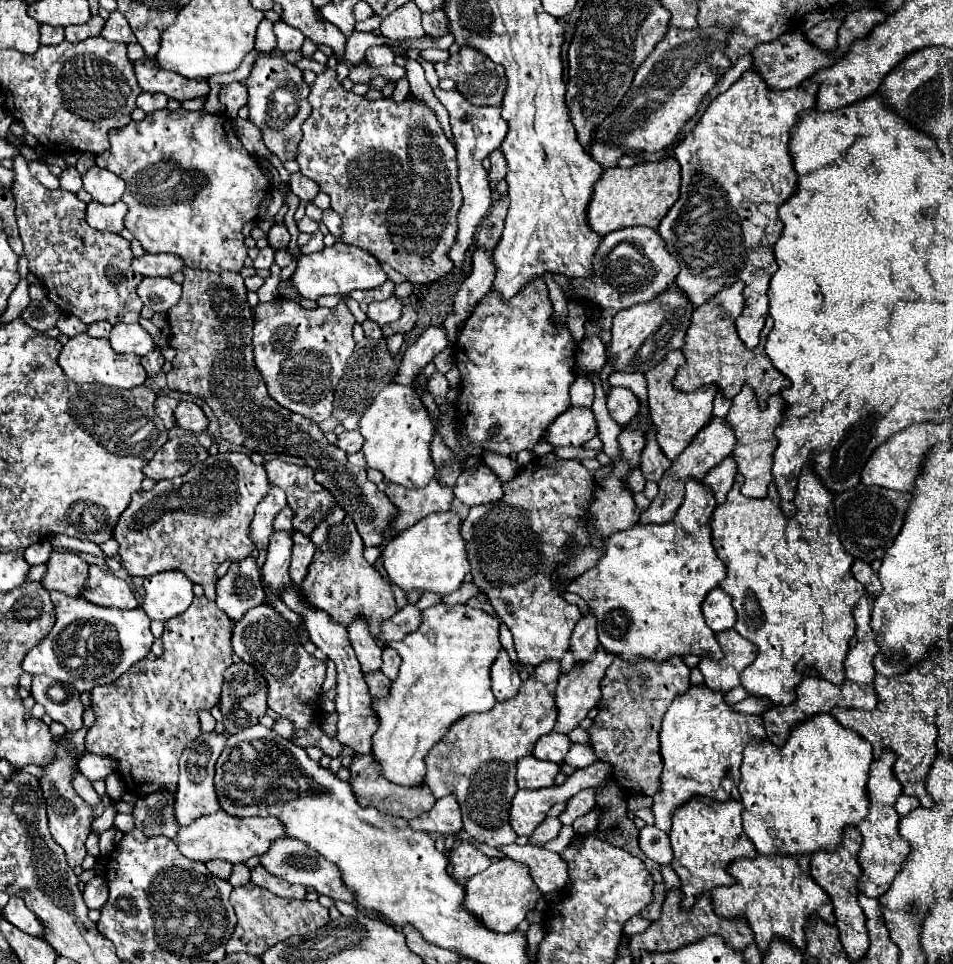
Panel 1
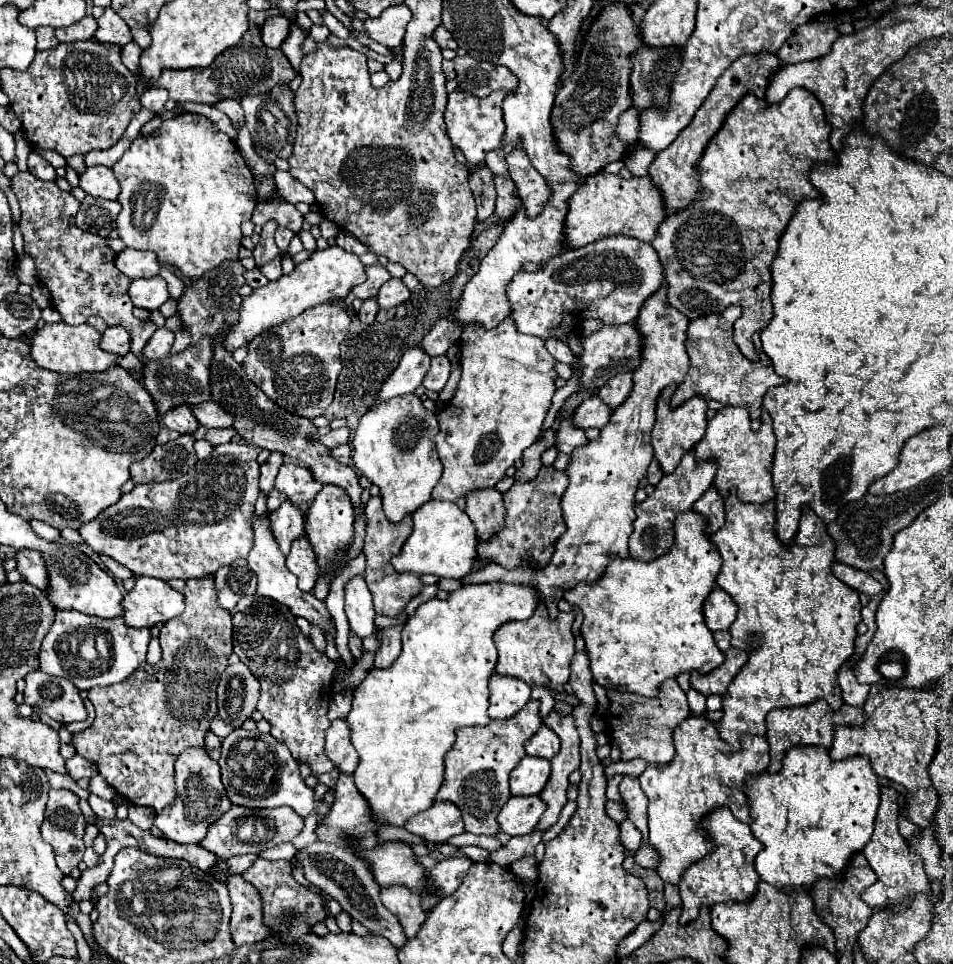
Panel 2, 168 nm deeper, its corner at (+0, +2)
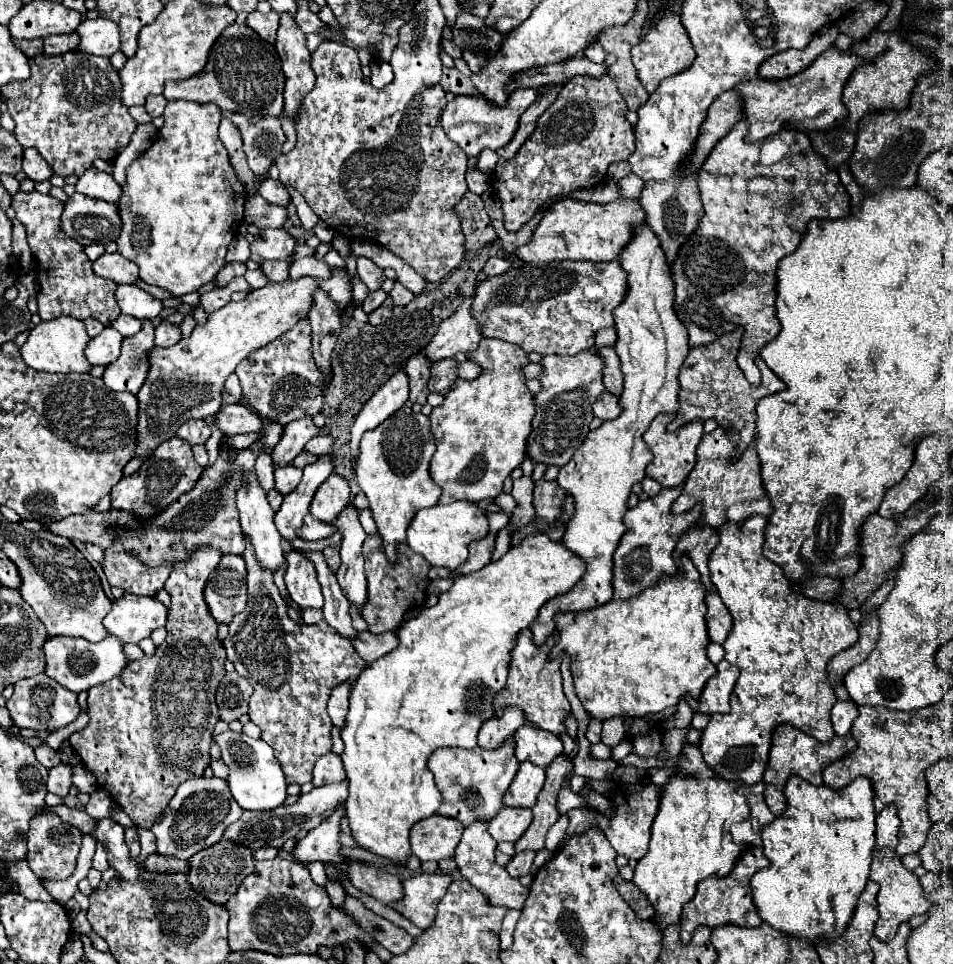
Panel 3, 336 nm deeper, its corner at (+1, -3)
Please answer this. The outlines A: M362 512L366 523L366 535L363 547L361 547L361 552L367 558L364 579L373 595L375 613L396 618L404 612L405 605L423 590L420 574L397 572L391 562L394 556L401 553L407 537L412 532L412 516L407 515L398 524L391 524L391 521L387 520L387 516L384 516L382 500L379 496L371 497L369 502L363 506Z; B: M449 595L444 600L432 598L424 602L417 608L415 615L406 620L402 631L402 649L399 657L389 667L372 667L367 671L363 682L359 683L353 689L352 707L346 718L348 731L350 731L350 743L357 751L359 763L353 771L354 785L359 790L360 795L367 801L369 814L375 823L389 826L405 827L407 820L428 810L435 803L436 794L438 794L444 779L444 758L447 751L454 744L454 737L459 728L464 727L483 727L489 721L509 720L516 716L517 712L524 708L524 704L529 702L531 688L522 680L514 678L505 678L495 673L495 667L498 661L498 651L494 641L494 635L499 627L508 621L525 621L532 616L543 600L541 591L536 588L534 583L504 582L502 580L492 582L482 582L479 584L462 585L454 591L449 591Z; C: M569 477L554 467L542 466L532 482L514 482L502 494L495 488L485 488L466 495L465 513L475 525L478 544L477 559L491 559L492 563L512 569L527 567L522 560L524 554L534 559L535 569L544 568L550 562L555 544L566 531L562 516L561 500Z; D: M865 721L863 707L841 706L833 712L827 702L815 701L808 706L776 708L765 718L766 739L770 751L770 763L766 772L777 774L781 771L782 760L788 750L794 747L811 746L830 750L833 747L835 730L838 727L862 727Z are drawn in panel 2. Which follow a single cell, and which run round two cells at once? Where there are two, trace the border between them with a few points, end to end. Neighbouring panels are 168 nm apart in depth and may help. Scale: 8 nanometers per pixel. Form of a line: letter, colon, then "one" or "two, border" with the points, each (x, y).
A: one
B: two, border (494, 673), (487, 682), (489, 703), (486, 714), (490, 720)
C: two, border (502, 495), (506, 512), (502, 530), (488, 539), (478, 541)
D: one

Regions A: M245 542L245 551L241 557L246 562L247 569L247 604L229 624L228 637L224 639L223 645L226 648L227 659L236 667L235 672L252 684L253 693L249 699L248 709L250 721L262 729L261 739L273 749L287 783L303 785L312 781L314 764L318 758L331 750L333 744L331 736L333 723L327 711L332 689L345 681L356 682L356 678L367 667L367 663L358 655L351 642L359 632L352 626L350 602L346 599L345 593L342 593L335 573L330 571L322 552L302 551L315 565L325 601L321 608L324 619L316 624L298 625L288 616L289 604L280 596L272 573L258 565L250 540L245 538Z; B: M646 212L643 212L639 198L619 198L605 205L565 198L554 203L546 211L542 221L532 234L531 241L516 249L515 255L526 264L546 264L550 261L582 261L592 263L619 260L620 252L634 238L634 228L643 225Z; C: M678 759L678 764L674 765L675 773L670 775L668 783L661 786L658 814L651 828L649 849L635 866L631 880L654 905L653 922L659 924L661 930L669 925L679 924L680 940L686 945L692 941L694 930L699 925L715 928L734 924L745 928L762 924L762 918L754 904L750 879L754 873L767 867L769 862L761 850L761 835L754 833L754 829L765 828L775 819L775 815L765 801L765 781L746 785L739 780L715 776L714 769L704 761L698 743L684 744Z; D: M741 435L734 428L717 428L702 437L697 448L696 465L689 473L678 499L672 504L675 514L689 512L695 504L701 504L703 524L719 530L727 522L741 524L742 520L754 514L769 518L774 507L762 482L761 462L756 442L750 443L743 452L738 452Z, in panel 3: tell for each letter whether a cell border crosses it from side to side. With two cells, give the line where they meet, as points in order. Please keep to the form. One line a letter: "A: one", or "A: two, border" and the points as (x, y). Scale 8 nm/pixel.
A: two, border (323, 619), (336, 631), (350, 641)
B: one
C: two, border (760, 847), (749, 845), (737, 857), (727, 873), (704, 878), (683, 905), (679, 923)
D: one

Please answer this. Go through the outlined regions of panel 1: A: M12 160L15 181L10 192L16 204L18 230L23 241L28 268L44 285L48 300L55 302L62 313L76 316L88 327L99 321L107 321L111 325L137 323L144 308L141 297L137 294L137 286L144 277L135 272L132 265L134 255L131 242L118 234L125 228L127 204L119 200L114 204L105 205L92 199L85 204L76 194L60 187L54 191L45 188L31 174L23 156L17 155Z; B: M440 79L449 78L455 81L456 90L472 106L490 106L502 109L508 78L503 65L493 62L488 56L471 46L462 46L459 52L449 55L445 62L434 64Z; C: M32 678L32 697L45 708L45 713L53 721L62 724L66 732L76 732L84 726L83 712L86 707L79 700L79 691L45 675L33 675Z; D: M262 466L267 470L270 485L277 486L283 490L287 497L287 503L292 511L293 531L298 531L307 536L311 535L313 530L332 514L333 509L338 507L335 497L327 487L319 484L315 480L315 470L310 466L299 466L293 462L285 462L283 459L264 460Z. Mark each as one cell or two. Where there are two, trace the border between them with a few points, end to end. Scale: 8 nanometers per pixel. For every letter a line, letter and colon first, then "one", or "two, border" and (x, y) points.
A: two, border (87, 204), (85, 219), (92, 227), (101, 231), (117, 233)
B: one
C: one
D: one

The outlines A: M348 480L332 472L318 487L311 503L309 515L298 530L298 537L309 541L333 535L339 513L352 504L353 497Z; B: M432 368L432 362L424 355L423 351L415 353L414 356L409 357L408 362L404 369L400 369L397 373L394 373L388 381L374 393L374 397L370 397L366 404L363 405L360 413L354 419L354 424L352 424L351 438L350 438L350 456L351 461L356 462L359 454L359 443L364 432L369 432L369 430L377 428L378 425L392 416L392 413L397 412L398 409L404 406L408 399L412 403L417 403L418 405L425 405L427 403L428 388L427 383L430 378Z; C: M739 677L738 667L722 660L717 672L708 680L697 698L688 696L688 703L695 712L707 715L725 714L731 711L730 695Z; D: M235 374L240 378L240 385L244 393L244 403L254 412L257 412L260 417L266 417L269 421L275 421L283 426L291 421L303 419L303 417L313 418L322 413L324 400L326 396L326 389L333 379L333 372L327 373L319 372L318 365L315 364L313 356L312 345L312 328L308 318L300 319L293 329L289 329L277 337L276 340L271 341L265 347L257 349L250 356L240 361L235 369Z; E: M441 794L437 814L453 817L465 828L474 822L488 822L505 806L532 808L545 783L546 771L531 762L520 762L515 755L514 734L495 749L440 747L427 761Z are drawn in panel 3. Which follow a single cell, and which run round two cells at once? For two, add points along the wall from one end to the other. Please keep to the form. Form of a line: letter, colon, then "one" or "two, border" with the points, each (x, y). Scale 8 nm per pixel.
A: two, border (309, 514), (318, 520), (334, 524)
B: two, border (404, 368), (409, 379), (409, 398)
C: one
D: one
E: two, border (520, 762), (502, 797), (505, 805)

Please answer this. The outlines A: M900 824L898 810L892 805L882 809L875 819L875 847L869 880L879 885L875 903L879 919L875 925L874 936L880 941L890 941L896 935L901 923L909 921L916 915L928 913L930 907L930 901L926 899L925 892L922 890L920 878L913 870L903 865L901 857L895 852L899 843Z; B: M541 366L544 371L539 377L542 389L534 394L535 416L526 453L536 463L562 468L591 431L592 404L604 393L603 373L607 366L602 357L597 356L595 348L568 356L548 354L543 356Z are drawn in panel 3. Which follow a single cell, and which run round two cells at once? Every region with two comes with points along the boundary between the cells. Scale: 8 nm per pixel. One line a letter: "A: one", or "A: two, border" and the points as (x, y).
A: one
B: one

